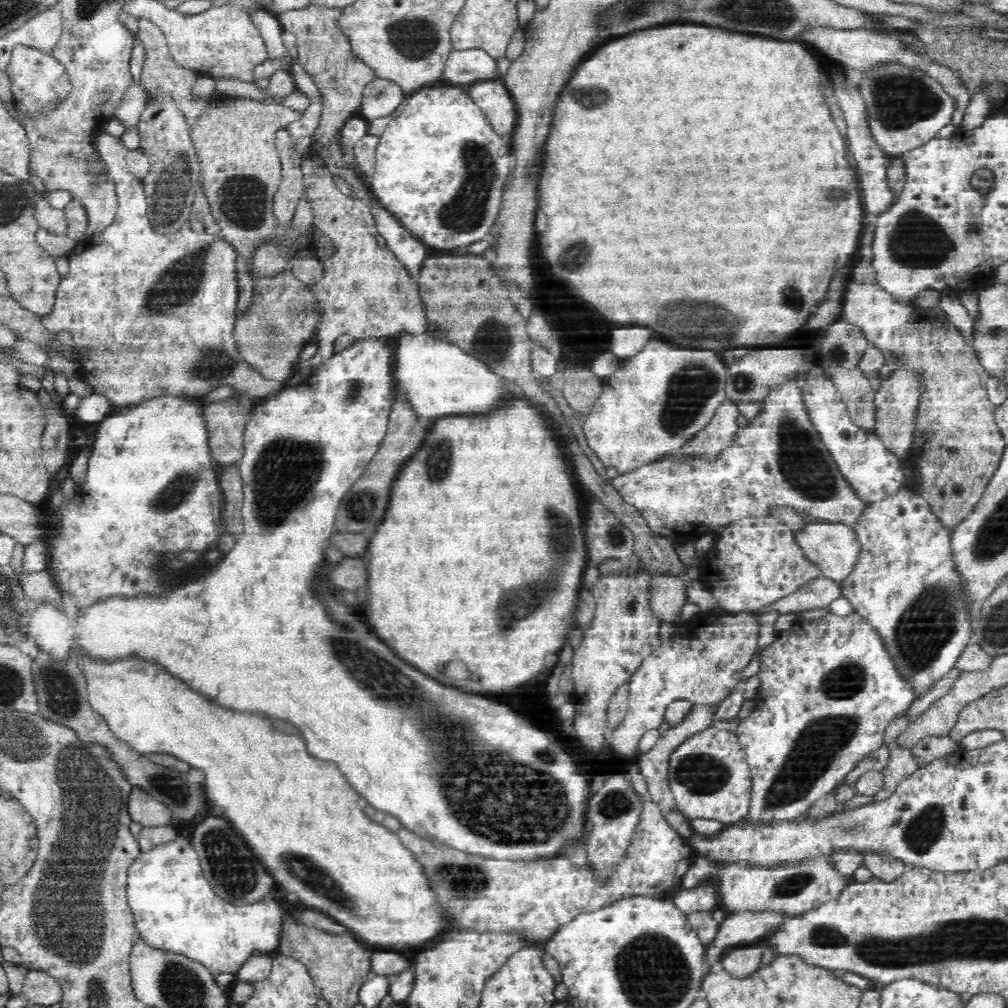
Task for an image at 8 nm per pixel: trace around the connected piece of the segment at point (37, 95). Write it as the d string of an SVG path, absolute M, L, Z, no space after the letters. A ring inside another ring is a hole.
M26 47L13 51L6 75L10 79L15 102L21 104L21 110L29 110L29 112L46 112L46 110L50 110L50 106L54 106L66 98L71 91L71 83L66 69L54 60L51 54L43 54L38 50Z

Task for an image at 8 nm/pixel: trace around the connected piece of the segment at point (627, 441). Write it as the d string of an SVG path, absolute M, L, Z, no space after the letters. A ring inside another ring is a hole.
M656 340L648 341L636 356L623 360L616 372L608 377L608 385L603 386L602 396L596 401L593 410L582 417L588 446L605 468L612 466L620 475L632 473L652 463L660 454L682 446L682 442L686 442L712 420L718 407L727 399L725 388L728 364L711 350L678 348Z

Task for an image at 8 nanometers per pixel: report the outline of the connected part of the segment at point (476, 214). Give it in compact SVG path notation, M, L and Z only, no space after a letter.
M462 85L429 86L413 92L406 106L379 136L375 173L371 178L374 200L426 246L454 250L489 239L502 208L504 187L514 166L511 146L498 136L468 88Z

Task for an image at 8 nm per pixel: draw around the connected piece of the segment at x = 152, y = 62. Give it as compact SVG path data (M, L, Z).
M139 20L138 31L135 32L136 38L140 40L142 48L146 51L146 57L143 62L142 71L142 85L144 89L149 92L150 96L156 94L156 92L161 92L161 94L169 94L178 104L180 110L184 113L187 121L192 125L196 122L196 118L204 112L204 110L211 108L210 102L215 101L215 98L219 97L220 94L214 92L210 99L198 99L197 101L192 101L190 99L190 90L192 84L197 80L198 76L189 70L184 70L175 64L174 59L170 57L171 48L167 45L166 38L163 33L155 26L152 22L148 20Z

